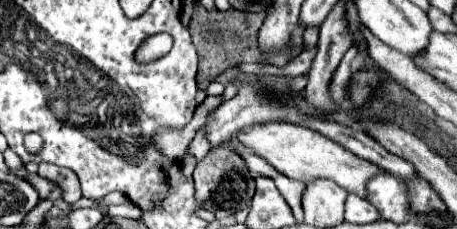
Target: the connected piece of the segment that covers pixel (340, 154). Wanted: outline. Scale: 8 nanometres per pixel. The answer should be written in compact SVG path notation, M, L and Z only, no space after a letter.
M271 122L271 124L253 126L247 134L237 134L237 138L241 144L253 148L261 158L265 158L281 174L285 174L291 180L299 180L303 184L317 178L327 178L339 184L341 188L345 188L347 192L365 198L365 182L369 182L373 174L381 174L381 168L377 168L377 164L363 160L359 156L353 156L351 150L345 150L341 144L329 140L327 136L311 128L303 128L303 126L287 124L287 122L281 122L281 124Z

